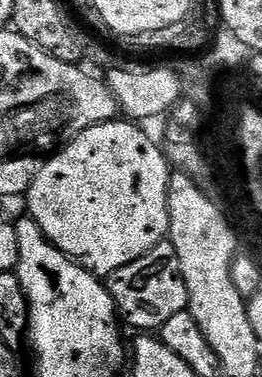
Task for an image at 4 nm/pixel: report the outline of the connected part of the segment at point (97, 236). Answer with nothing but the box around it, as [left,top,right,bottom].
[25,120,172,276]

